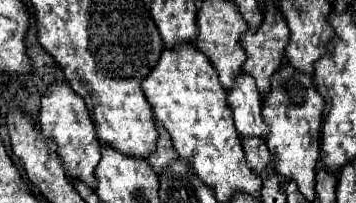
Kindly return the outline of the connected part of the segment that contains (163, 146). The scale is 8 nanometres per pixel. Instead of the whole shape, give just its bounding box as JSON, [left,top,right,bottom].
[147,127,177,175]

